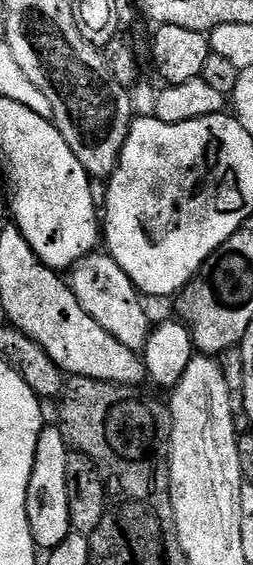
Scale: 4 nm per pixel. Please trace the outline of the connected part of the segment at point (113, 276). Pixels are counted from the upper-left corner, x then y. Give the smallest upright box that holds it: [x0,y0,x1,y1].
[68,253,152,353]

